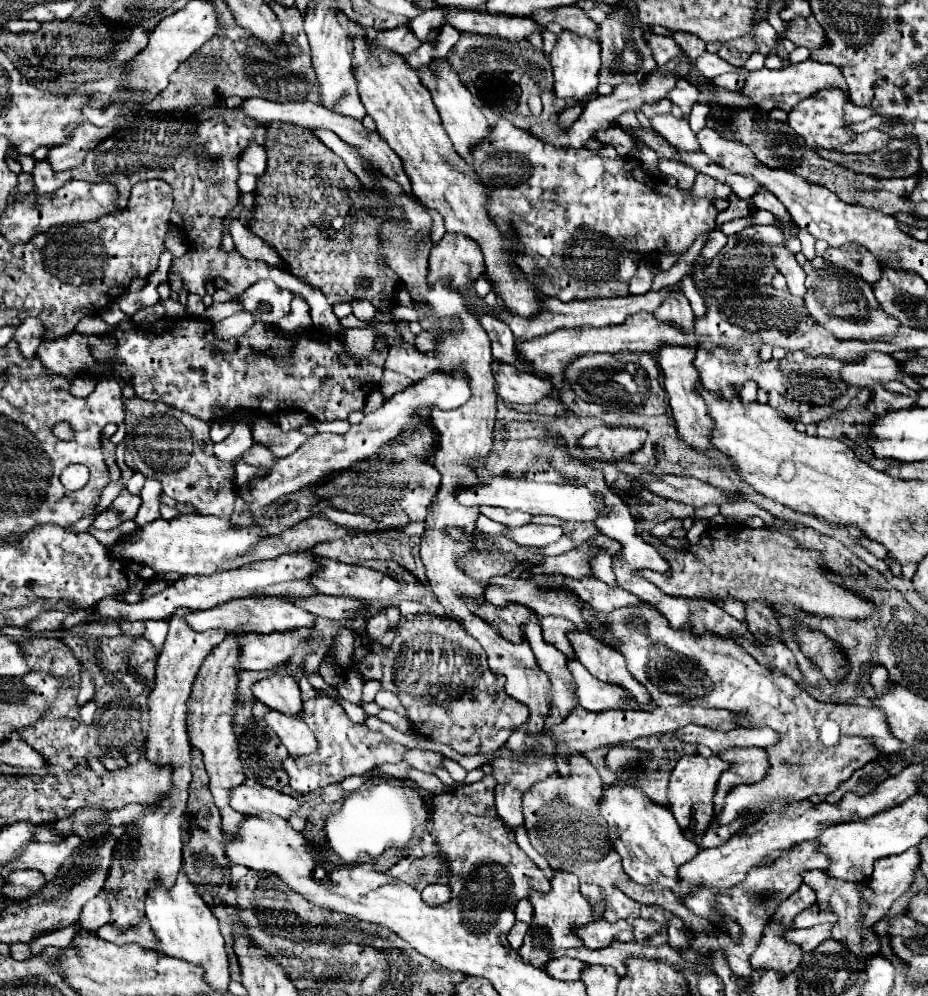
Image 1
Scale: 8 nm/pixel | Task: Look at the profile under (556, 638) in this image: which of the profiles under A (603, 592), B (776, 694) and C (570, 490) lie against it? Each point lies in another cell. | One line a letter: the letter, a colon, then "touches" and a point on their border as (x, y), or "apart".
A: apart
B: touches (561, 617)
C: apart

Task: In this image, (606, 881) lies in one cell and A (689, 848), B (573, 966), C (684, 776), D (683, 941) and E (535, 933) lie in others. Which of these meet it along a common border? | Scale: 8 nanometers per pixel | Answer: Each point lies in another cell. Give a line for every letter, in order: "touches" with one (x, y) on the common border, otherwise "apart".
A: touches (609, 834)
B: apart
C: apart
D: touches (675, 927)
E: touches (578, 884)

